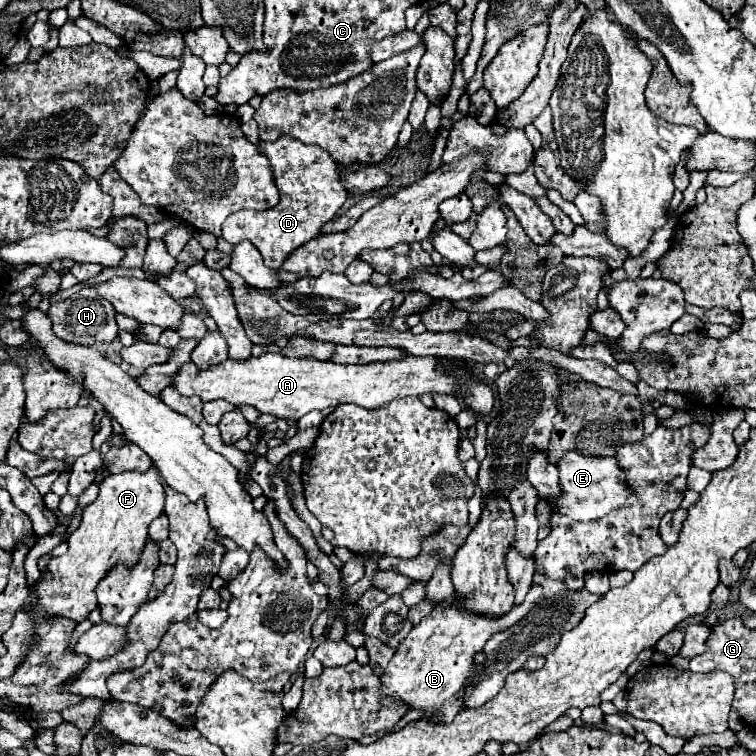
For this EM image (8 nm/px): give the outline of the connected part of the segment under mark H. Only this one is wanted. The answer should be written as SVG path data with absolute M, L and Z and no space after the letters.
M94 288L80 290L72 298L52 304L50 310L46 312L46 316L52 320L52 330L58 338L62 338L66 342L76 342L82 346L90 346L94 342L114 342L118 336L118 326L116 326L114 314L116 314L116 310L112 308L112 304L108 300L104 300Z

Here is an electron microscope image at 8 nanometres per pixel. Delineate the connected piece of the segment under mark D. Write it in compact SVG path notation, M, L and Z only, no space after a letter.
M282 136L276 142L258 142L258 150L272 164L280 202L266 212L240 210L230 214L222 226L222 234L234 246L244 240L252 242L268 268L280 268L296 248L316 238L318 230L338 214L348 192L340 182L338 164L316 144L302 144L296 138Z

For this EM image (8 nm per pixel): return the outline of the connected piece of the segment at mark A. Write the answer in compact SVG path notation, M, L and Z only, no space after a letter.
M262 354L258 358L248 358L246 362L230 362L230 358L210 370L198 370L192 362L182 366L178 378L174 378L174 388L178 388L184 396L198 394L202 402L210 402L216 398L228 400L234 406L250 404L260 414L274 414L280 418L300 420L304 414L312 410L336 408L340 404L356 404L366 410L378 410L390 404L392 400L408 398L408 396L422 396L422 394L452 394L456 396L462 386L462 376L452 372L438 372L436 370L438 358L436 356L406 356L402 360L386 360L386 362L370 362L370 364L334 364L334 362L320 362L314 358L286 358L282 354Z

